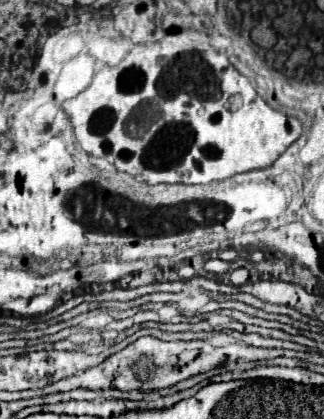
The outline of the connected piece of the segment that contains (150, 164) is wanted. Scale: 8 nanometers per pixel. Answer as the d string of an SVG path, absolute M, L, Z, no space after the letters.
M174 30L174 32L168 32L162 40L158 42L152 42L152 44L138 44L130 50L130 54L118 64L118 66L106 66L102 68L92 84L80 92L76 98L72 100L66 100L64 102L64 110L66 114L70 116L72 120L72 126L74 126L74 132L76 132L76 138L82 146L84 152L88 152L90 156L98 156L98 158L104 158L108 160L110 164L114 164L118 170L122 172L128 172L130 176L134 176L136 180L140 182L146 182L146 184L162 184L162 182L182 182L182 184L208 184L208 182L214 182L214 180L226 180L234 174L240 174L240 172L250 172L250 170L264 170L264 168L270 168L278 158L280 154L294 142L300 138L302 134L302 124L298 122L298 118L290 118L274 108L270 108L260 96L258 92L254 90L252 82L242 76L226 58L224 52L218 52L212 44L210 44L210 36L206 32L198 32L198 30Z

